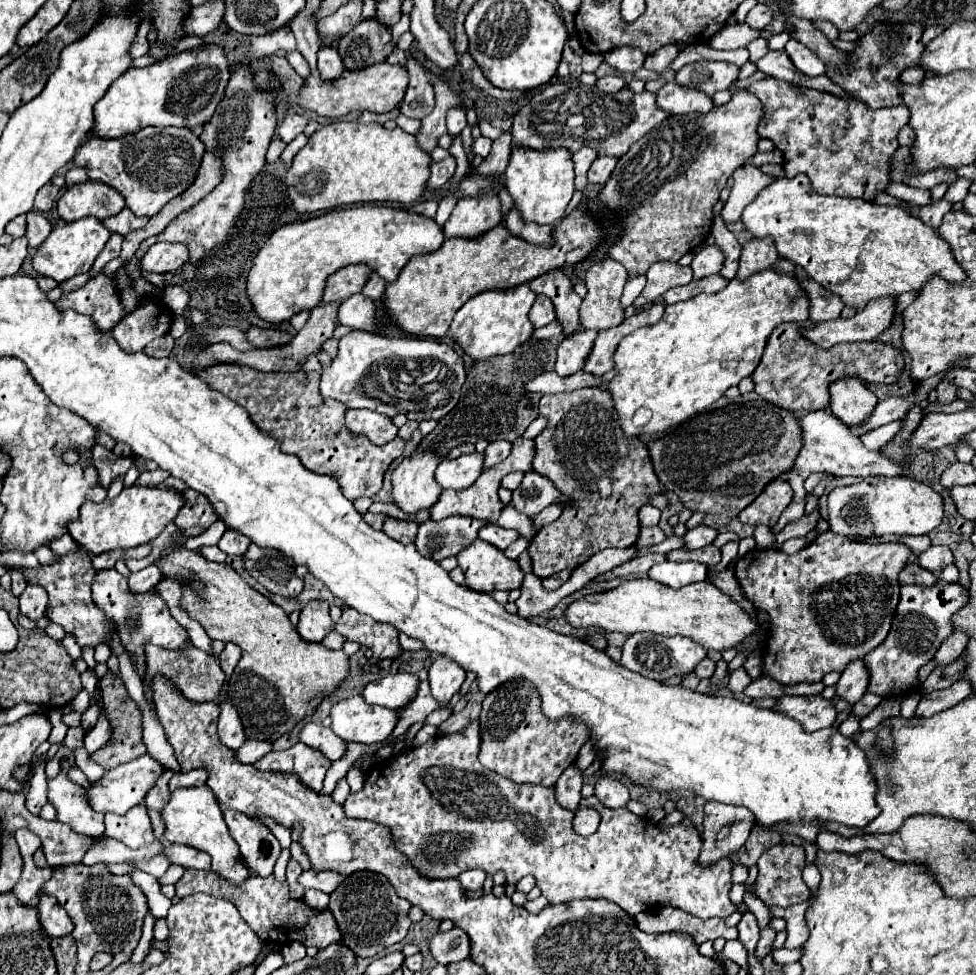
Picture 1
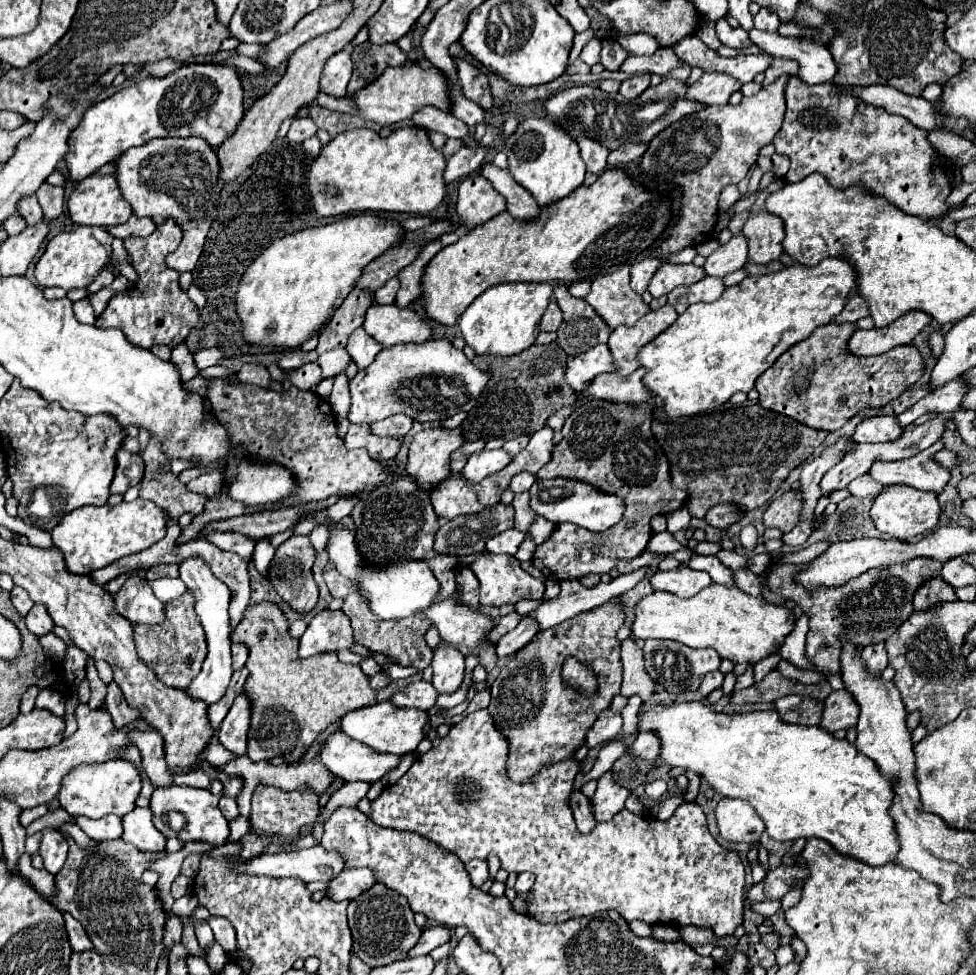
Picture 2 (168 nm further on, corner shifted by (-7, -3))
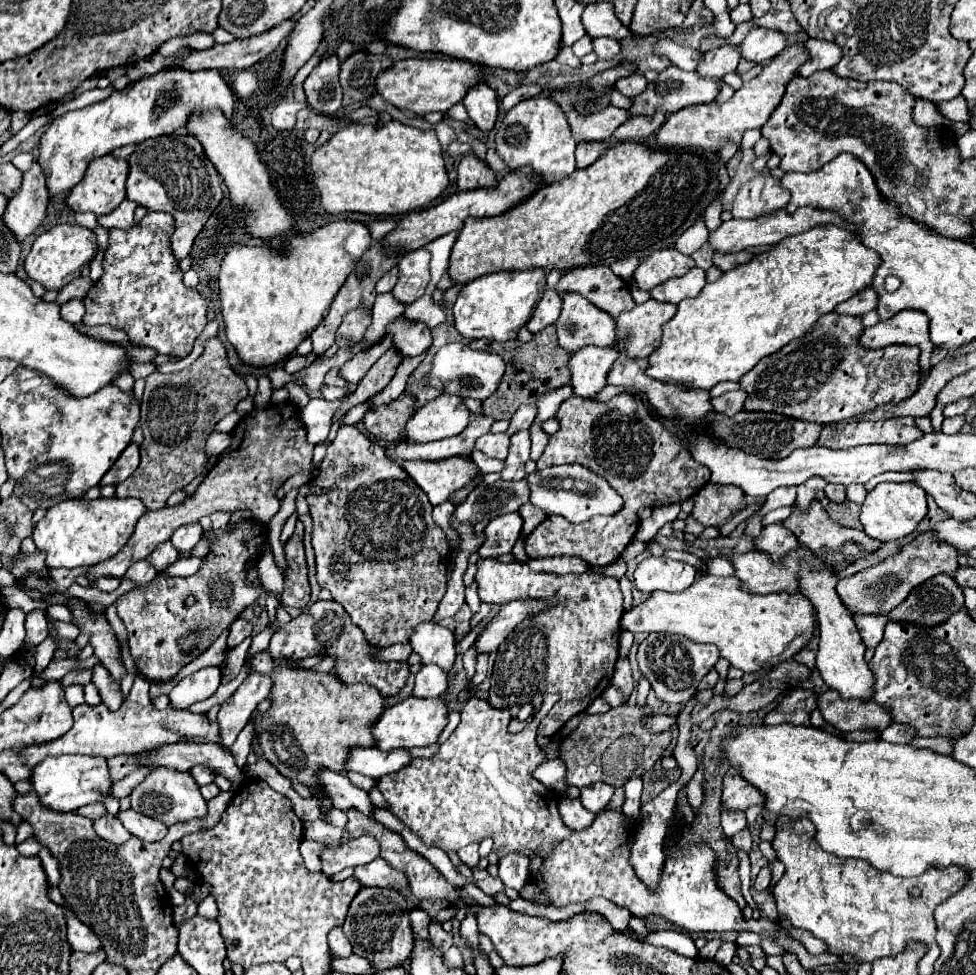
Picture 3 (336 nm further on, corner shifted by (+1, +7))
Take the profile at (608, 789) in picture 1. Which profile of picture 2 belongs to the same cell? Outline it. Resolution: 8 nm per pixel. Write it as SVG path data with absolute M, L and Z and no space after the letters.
M607 772L599 778L599 784L597 784L597 790L591 798L591 804L593 804L593 816L597 822L605 822L609 818L613 818L623 806L625 806L625 800L629 796L629 790L617 786L613 782L613 774Z

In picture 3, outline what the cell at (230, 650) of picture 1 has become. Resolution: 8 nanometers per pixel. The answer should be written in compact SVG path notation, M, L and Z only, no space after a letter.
M237 618L237 620L231 624L231 628L229 628L229 638L227 638L229 648L239 646L247 636L251 636L251 630L253 630L253 626L251 626L247 620Z

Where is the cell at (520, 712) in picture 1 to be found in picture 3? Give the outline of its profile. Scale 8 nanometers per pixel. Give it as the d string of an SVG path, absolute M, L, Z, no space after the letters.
M483 558L477 562L477 592L483 602L511 602L519 598L547 598L553 606L539 614L533 616L525 622L521 622L513 634L501 642L491 674L491 688L489 688L489 704L499 710L509 710L511 718L517 716L519 708L525 702L531 702L535 694L553 694L557 692L561 698L559 702L551 708L551 712L541 720L539 724L539 734L541 736L553 736L557 734L563 724L573 718L579 712L585 712L587 706L603 694L603 690L611 684L613 678L613 668L619 658L617 646L619 646L619 620L623 614L623 596L619 590L619 580L617 578L607 578L603 574L567 574L567 576L557 576L557 574L539 574L533 572L527 564L513 562L513 564L503 564L497 558Z

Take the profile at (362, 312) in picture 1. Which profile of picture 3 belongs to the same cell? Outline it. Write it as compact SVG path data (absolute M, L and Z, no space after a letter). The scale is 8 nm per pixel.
M403 314L389 322L385 336L391 336L393 346L403 356L417 356L431 346L431 330L421 320L409 320Z

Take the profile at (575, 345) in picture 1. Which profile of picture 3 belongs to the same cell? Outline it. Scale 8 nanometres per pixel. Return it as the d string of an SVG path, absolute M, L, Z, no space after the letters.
M585 346L573 352L569 360L573 392L581 398L593 398L607 384L605 376L617 358L615 348Z

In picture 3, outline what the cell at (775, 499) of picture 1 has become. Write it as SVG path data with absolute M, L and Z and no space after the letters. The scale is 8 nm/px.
M815 500L805 512L801 512L797 506L793 506L791 516L789 516L787 520L783 520L783 524L785 524L785 528L789 528L789 530L797 536L799 544L805 544L807 548L813 548L813 552L817 552L827 564L833 564L833 566L837 568L837 572L843 570L843 568L847 568L845 558L841 556L841 544L845 544L847 540L857 542L857 544L863 546L867 552L875 552L875 550L879 550L879 546L881 546L879 540L873 540L873 538L865 536L863 530L849 530L849 528L843 528L843 526L839 526L837 522L829 520L829 516L827 516L827 512L825 512L825 508L821 506L819 500Z

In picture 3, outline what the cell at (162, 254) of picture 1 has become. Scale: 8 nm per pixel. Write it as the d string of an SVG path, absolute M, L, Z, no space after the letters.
M189 134L157 136L137 144L127 162L127 198L147 210L163 210L171 214L175 222L175 231L171 236L173 256L177 260L187 258L195 236L201 232L203 224L223 198L221 180L211 160L205 158L201 142Z

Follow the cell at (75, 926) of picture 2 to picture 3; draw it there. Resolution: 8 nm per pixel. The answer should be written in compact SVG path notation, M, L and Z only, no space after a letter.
M73 914L67 916L67 940L73 950L81 950L81 952L95 952L101 948L101 942L93 934L93 930L87 928Z

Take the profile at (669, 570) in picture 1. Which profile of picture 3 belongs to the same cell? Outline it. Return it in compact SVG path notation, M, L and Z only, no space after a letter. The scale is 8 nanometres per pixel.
M649 556L643 562L639 562L635 570L635 586L645 594L651 594L655 590L683 592L695 582L695 578L697 568L685 562L671 560L667 556Z

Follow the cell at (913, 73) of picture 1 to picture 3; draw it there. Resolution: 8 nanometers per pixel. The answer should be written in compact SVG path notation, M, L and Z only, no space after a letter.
M916 98L912 116L914 122L922 127L951 126L951 121L937 111L937 105L925 99Z

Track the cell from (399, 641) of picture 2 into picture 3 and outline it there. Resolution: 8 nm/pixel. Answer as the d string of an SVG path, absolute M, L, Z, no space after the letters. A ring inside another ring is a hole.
M341 426L337 432L337 438L331 442L331 446L327 448L327 456L321 462L321 472L319 476L313 480L313 484L317 486L335 486L333 492L325 494L325 496L307 496L307 504L311 510L311 518L313 518L313 550L315 550L315 562L317 562L317 582L321 588L327 588L333 594L333 600L339 602L347 614L351 616L353 624L357 624L367 642L371 646L379 646L379 648L387 648L393 644L405 644L409 640L409 636L413 634L413 628L417 628L421 622L427 622L433 618L443 594L445 594L445 584L447 584L447 568L449 568L449 546L447 546L447 538L443 534L443 530L433 522L431 518L431 504L429 498L425 496L425 492L411 480L411 476L393 460L385 458L385 448L377 442L373 442L371 438L367 438L357 426ZM349 466L357 466L361 468L361 474L357 474L351 480L343 480L345 472Z

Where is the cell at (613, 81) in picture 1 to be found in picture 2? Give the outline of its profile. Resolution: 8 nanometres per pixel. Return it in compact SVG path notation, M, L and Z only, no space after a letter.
M641 74L641 76L631 76L629 80L625 80L625 82L621 82L621 94L625 96L625 98L629 98L629 100L633 100L633 98L637 98L637 96L641 96L643 94L643 90L649 86L649 74Z

